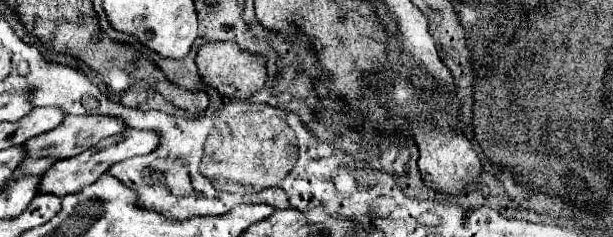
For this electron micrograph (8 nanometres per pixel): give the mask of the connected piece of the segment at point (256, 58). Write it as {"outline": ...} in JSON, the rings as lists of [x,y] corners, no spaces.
{"outline":[[[206,42],[196,54],[196,66],[198,66],[204,82],[214,86],[218,90],[218,94],[236,98],[236,100],[244,100],[244,98],[256,94],[264,86],[264,82],[268,78],[266,62],[268,62],[266,56],[242,50],[242,48],[238,48],[236,42]]]}

